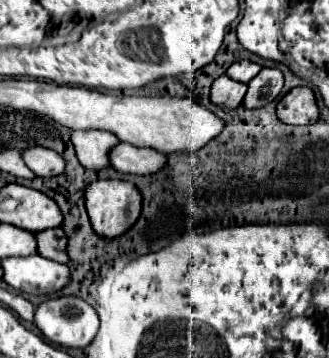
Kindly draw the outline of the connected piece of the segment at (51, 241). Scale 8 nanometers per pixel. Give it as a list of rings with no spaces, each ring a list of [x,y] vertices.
[[[61,227],[57,229],[47,229],[35,235],[37,237],[37,249],[39,255],[45,259],[53,259],[57,263],[69,263],[69,255],[65,253],[67,249],[67,237]]]

